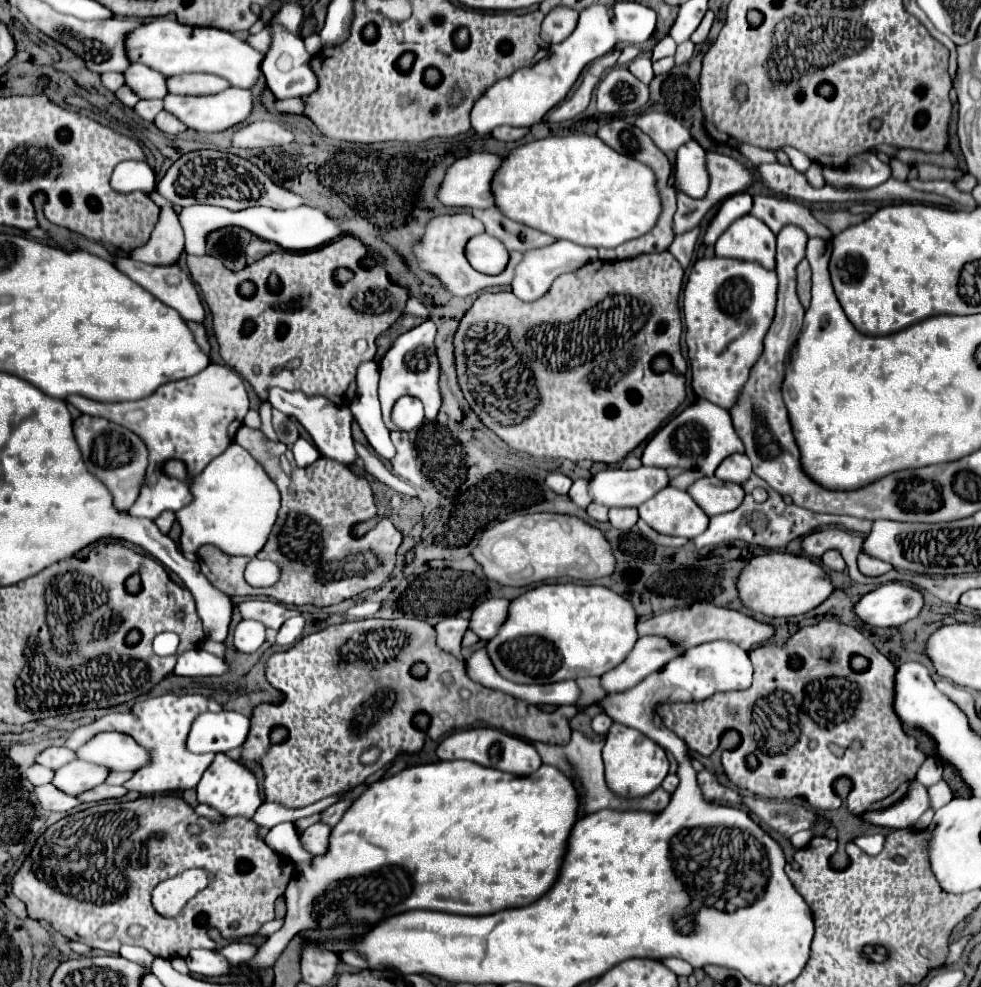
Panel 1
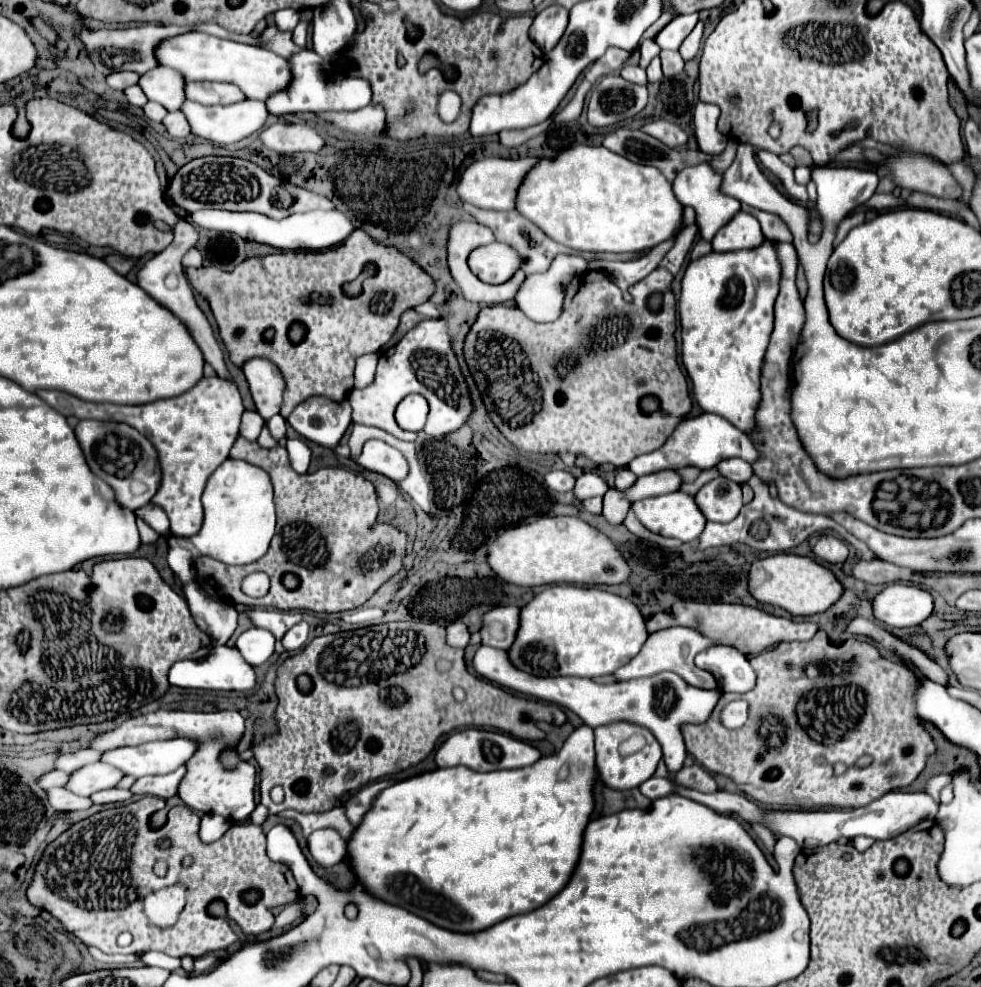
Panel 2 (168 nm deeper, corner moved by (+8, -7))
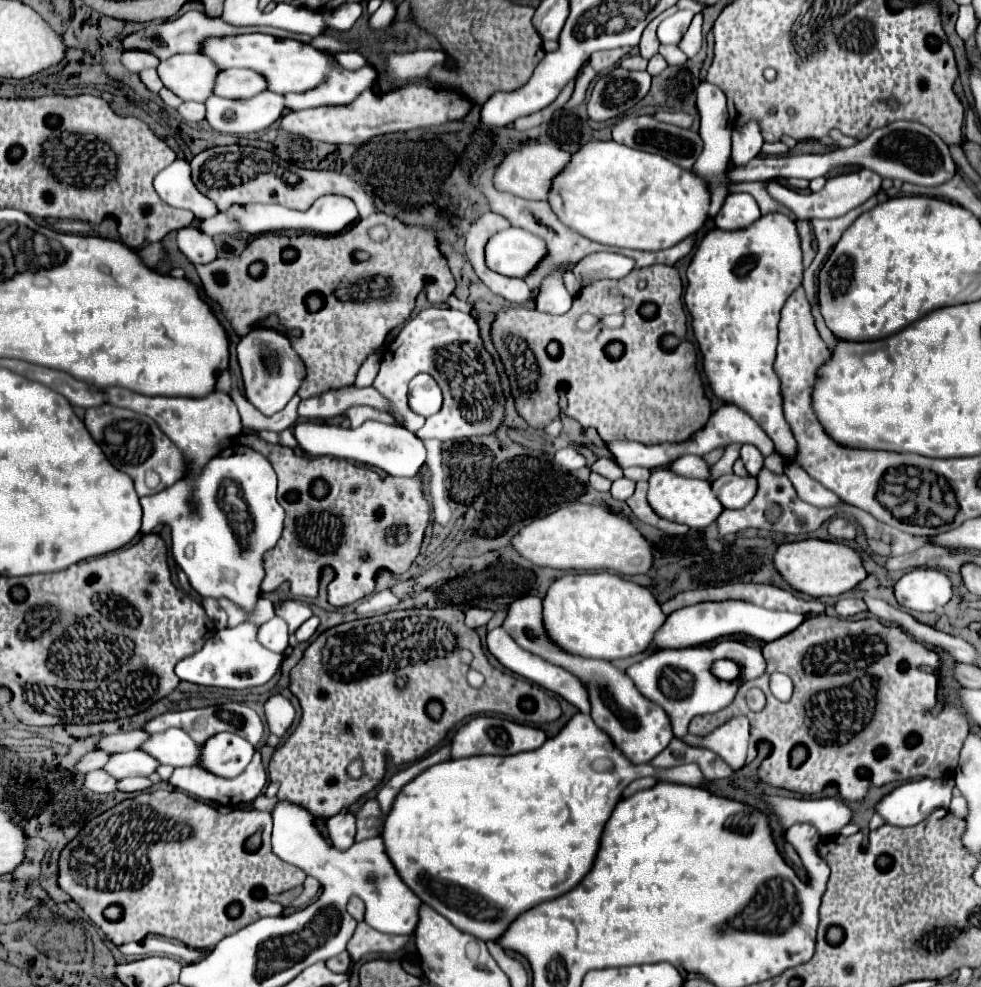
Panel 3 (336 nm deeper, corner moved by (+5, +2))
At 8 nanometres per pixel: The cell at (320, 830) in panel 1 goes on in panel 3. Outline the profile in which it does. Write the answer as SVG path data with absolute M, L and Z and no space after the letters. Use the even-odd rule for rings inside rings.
M340 812L326 820L328 840L338 850L348 850L354 844L356 834L356 820L350 812Z

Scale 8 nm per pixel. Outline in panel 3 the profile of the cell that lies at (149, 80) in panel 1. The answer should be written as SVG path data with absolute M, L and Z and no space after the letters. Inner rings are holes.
M176 54L158 64L162 84L184 102L204 102L206 96L212 96L216 74L218 68L202 54Z

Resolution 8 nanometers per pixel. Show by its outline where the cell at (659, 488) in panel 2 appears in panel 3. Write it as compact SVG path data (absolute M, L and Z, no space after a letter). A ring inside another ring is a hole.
M682 456L668 466L674 474L686 478L708 478L708 464L700 456Z

